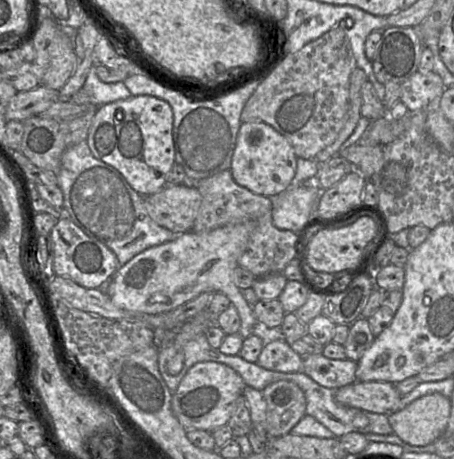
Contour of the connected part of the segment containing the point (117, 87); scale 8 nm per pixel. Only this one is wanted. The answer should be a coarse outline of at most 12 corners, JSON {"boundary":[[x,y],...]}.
{"boundary":[[91,67],[82,89],[102,106],[131,96],[123,82],[102,82]]}

